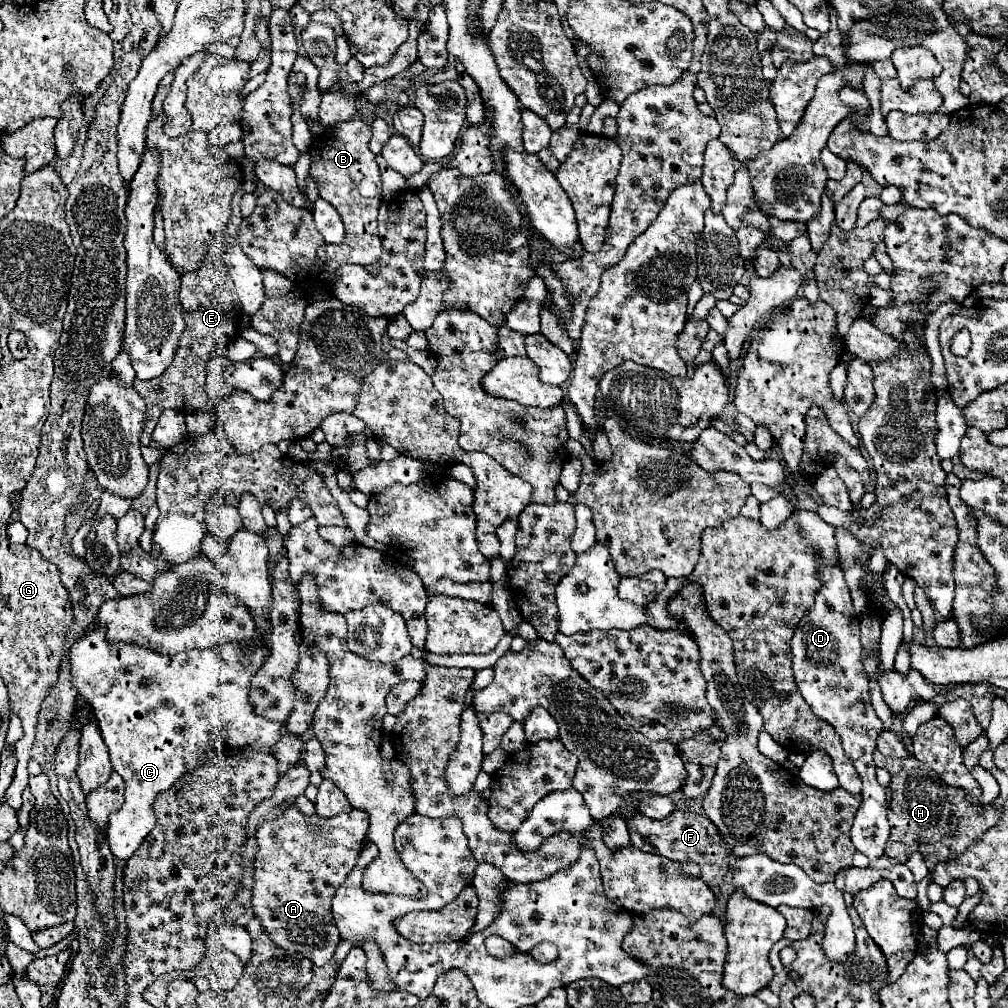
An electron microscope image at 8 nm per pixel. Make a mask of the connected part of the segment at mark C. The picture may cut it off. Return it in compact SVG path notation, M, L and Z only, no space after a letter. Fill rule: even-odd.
M93 629L93 631L87 631L87 633L85 633L85 635L83 635L83 637L81 637L81 639L79 639L79 641L75 641L75 645L73 645L73 647L71 647L71 657L69 657L69 661L71 661L71 673L73 673L73 685L75 685L75 687L77 687L77 689L79 689L79 695L81 695L81 697L83 697L83 699L85 699L85 701L87 701L87 703L89 703L89 705L91 705L91 707L93 707L93 709L95 709L95 717L97 717L97 719L99 719L99 729L101 729L101 733L103 733L103 739L105 739L105 743L107 743L107 747L109 747L109 753L111 753L111 763L113 763L113 769L115 769L115 771L117 771L117 773L119 773L119 775L121 775L121 777L123 777L123 779L125 779L125 803L123 803L123 807L121 807L121 809L119 809L119 811L115 811L115 813L111 813L111 817L109 817L109 823L107 823L107 841L109 841L109 847L111 847L111 851L113 851L113 855L115 855L115 857L117 857L117 859L123 859L123 861L127 861L127 859L129 859L129 857L131 857L131 855L133 855L133 853L135 853L135 851L137 851L137 849L139 849L139 845L141 845L141 843L143 843L143 839L145 839L145 835L147 835L147 833L149 833L149 831L151 831L151 829L153 829L153 825L155 825L155 809L153 809L153 801L155 801L155 797L157 797L157 795L159 795L159 793L161 793L161 791L167 791L167 789L171 789L171 785L173 785L173 783L175 783L175 781L177 781L177 779L179 779L179 777L183 777L183 773L187 773L187 771L191 771L191 769L197 769L197 767L199 767L199 765L205 765L205 764L206 764L206 765L207 765L207 763L215 763L215 761L219 761L219 760L214 760L214 758L212 758L212 755L213 755L213 756L214 756L214 754L216 754L216 755L217 755L217 754L218 754L218 753L219 753L219 751L217 751L217 750L216 750L216 749L214 749L214 748L215 748L215 747L217 747L217 737L218 737L218 736L220 736L220 735L225 735L225 739L223 739L223 741L225 741L225 753L227 753L227 754L224 754L224 752L220 752L220 753L219 753L219 755L223 755L223 756L224 756L224 757L225 757L225 758L227 758L227 757L230 757L230 756L231 756L231 755L234 755L234 754L237 754L237 753L251 753L251 751L261 751L261 753L271 753L271 749L275 749L275 745L277 745L277 743L279 743L279 741L281 741L281 739L283 739L283 737L287 737L287 735L291 735L291 731L289 731L289 729L287 729L287 721L283 721L283 723L279 723L279 721L273 721L273 719L267 719L267 717L261 717L261 715L257 715L257 713L255 713L255 705L253 705L253 703L251 703L251 701L249 701L249 695L251 695L251 679L253 679L253 675L255 675L255 673L257 673L257 669L259 669L259 667L263 667L263 663L265 663L265 661L267 661L267 655L269 655L269 651L267 651L267 643L263 643L263 641L261 641L261 639L259 639L259 637L255 637L255 639L253 639L253 641L251 641L251 649L249 649L249 651L243 651L243 643L233 643L233 641L227 641L227 643L223 643L223 645L215 645L215 647L209 647L209 649L195 649L195 651L191 651L191 659L189 659L189 655L187 655L187 653L179 653L179 655L173 655L173 657L171 657L171 655L161 655L161 653L153 653L153 651L147 651L147 649L141 649L141 647L135 647L135 645L123 645L123 643L107 643L107 641L105 641L105 635L103 635L103 629ZM179 715L181 715L181 723L183 723L183 745L181 745L181 739L179 739Z

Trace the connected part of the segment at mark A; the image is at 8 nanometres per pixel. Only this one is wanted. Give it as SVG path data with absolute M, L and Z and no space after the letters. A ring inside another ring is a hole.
M289 805L281 815L257 829L253 913L261 919L275 945L299 951L317 967L331 961L341 941L331 917L331 899L355 867L367 825L367 813L361 809L335 817L307 817L295 805Z

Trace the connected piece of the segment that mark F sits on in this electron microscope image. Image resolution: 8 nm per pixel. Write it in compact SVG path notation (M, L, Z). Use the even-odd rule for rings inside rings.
M681 809L661 821L655 821L655 819L649 819L643 815L635 815L627 823L627 829L629 829L633 845L639 847L641 851L657 853L657 855L663 855L663 857L669 857L675 861L683 861L683 863L697 863L701 869L701 879L709 887L721 885L727 871L729 871L731 851L727 849L727 845L719 837L719 831L715 829L715 825L705 815L681 811Z

